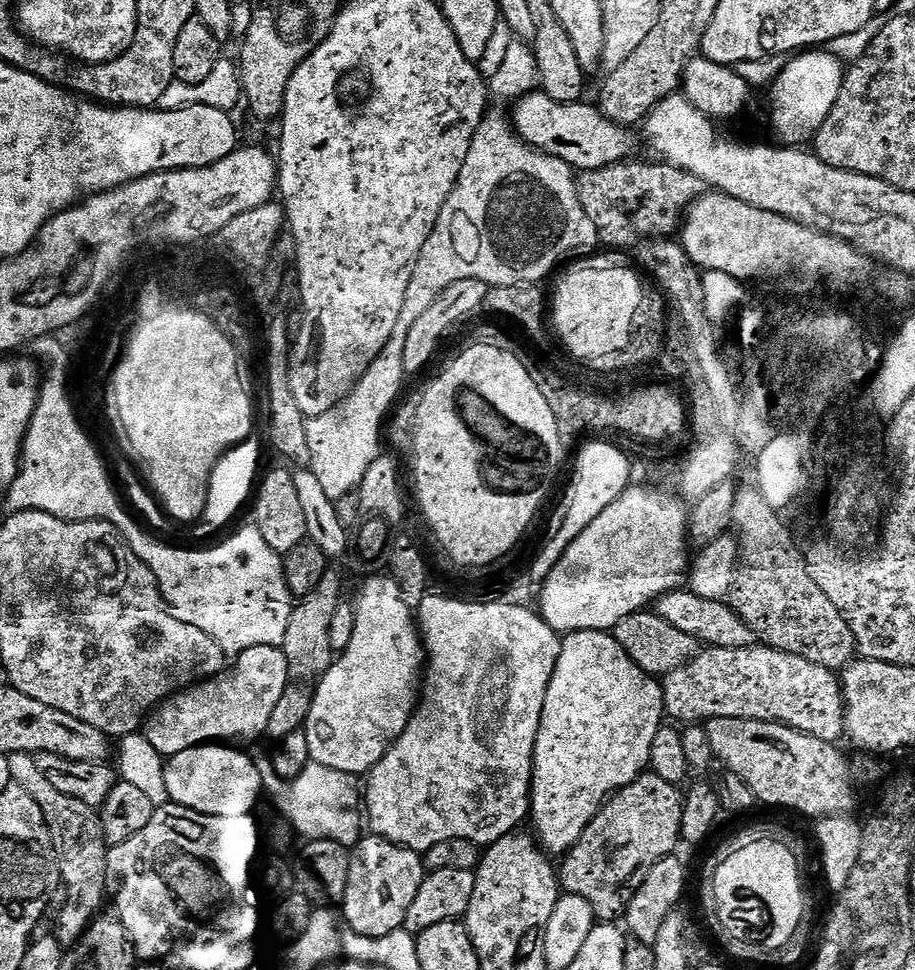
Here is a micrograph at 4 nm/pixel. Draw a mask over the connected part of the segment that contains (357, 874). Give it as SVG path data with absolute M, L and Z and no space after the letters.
M365 835L350 852L350 882L346 884L342 901L344 921L358 934L370 938L401 931L425 875L426 865L421 853L380 836Z

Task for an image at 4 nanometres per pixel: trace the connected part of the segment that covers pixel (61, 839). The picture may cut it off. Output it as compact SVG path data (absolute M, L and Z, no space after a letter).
M14 752L8 756L8 765L12 783L22 786L22 790L26 790L26 794L38 802L42 818L46 818L64 892L64 905L60 908L54 935L61 945L72 946L103 909L100 907L104 904L104 896L106 900L110 845L102 830L99 811L86 806L86 802L78 802L78 798L70 798L70 794L62 794L62 790L50 782L47 771L43 767L40 769L36 760L39 759L33 753Z

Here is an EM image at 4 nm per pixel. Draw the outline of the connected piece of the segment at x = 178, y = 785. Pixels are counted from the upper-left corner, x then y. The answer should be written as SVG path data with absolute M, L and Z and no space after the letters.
M213 742L182 750L177 756L171 757L164 765L169 801L218 818L242 818L253 815L257 811L255 808L260 796L262 800L264 783L258 774L255 759L236 748L239 747Z

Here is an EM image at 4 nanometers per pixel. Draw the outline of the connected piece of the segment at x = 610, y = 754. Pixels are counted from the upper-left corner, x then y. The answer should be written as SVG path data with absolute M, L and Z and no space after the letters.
M581 627L579 630L570 631L563 637L560 646L558 666L554 666L554 678L550 678L550 686L546 690L546 702L542 706L542 722L538 726L536 749L532 759L532 799L530 801L530 824L533 824L534 835L541 848L552 858L563 857L582 838L584 831L590 826L592 819L603 808L604 803L612 793L630 786L650 765L650 746L654 742L654 734L662 727L665 719L664 689L661 681L648 672L643 672L626 654L626 650L616 641L611 631L598 628Z

